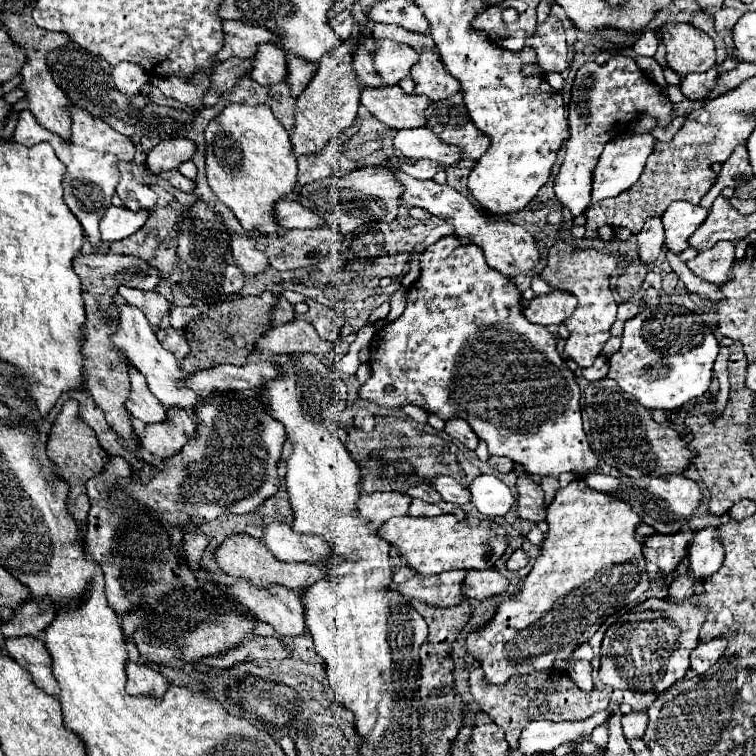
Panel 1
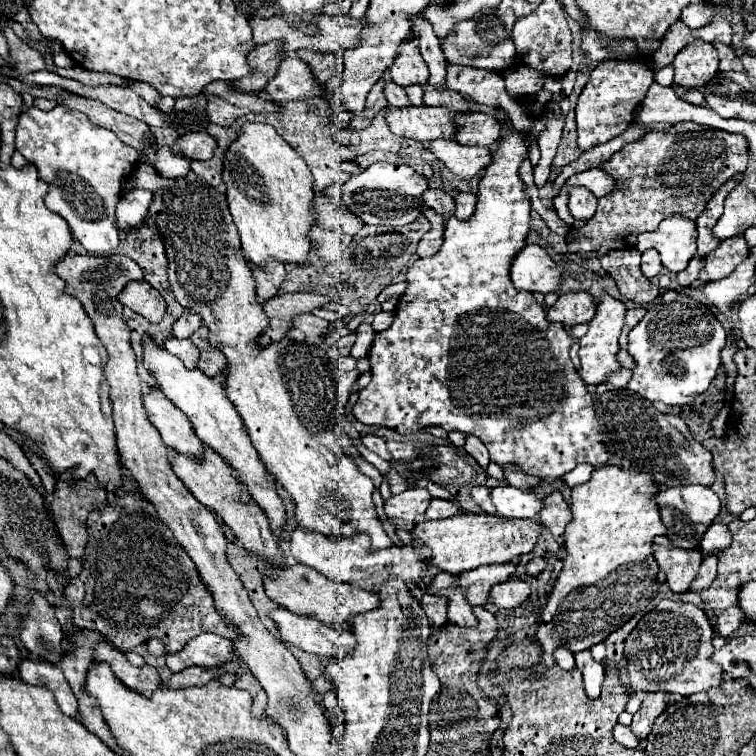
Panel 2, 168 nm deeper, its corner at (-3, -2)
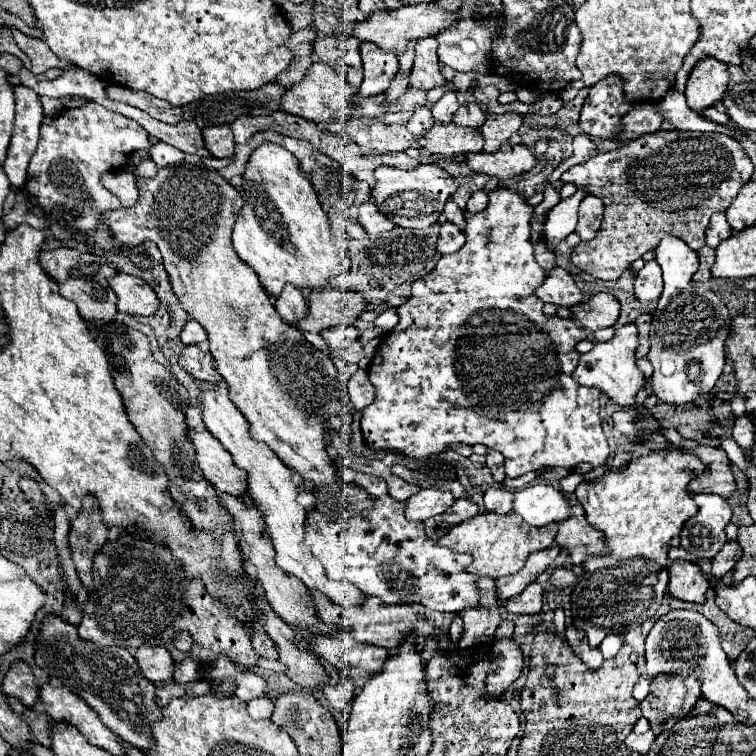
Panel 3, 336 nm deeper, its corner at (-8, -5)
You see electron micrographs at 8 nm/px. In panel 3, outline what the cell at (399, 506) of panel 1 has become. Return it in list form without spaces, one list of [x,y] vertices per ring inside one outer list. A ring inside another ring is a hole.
[[[421,488],[417,494],[405,500],[405,518],[425,522],[431,516],[443,514],[455,502],[451,492],[439,488]]]

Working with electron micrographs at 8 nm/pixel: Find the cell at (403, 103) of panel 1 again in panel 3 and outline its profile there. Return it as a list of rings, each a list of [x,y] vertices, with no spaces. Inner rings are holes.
[[[433,122],[431,130],[427,130],[425,136],[417,136],[415,140],[431,154],[457,156],[483,150],[483,138],[477,128],[463,128],[453,122]]]

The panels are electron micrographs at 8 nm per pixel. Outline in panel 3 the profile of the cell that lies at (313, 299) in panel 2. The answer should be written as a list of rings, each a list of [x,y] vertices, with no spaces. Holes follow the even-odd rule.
[[[315,290],[307,298],[307,316],[295,328],[301,332],[321,332],[327,326],[353,324],[365,310],[365,304],[353,290]]]

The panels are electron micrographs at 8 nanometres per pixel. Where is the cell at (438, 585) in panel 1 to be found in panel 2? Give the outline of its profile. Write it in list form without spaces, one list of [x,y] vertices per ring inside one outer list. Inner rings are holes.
[[[516,563],[502,565],[482,565],[474,571],[466,571],[458,577],[458,583],[466,587],[466,597],[470,605],[484,605],[488,601],[490,589],[498,583],[508,581],[516,573]]]

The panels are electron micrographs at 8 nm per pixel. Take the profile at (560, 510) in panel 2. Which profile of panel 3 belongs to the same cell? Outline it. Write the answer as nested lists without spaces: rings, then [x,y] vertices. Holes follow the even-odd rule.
[[[579,504],[575,506],[575,514],[563,522],[557,522],[557,526],[559,532],[555,536],[555,542],[563,546],[573,564],[583,564],[587,554],[603,554],[603,536],[599,530],[593,530],[593,526],[587,524],[583,508]]]

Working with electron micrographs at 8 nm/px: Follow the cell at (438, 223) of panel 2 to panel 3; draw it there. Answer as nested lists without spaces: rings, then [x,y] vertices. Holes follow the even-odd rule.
[[[441,222],[439,224],[439,240],[437,240],[437,252],[439,254],[451,254],[457,252],[465,244],[463,232],[453,222]]]

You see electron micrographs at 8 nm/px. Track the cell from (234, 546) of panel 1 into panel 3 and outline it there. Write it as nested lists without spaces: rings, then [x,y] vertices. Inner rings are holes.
[[[311,590],[311,602],[315,602],[315,612],[319,614],[321,622],[327,622],[327,626],[339,626],[339,630],[347,632],[353,640],[359,640],[365,644],[395,648],[395,646],[399,646],[405,632],[411,632],[415,636],[435,634],[435,626],[423,616],[423,610],[417,608],[417,604],[389,606],[375,596],[369,596],[363,606],[341,608],[341,606],[335,606],[335,602],[327,602],[327,598],[323,598],[323,594],[315,594],[313,590]]]

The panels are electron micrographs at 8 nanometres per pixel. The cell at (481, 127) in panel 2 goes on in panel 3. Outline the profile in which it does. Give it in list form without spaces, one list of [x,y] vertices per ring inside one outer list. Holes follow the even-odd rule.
[[[515,112],[501,114],[497,118],[487,118],[485,124],[479,128],[479,132],[483,134],[483,142],[485,142],[483,152],[497,152],[499,146],[507,142],[509,136],[521,128],[521,124],[523,120]]]

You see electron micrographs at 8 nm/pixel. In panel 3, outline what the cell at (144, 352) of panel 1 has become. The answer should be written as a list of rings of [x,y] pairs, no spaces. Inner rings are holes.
[[[203,386],[199,392],[199,398],[201,398],[201,416],[205,422],[205,428],[223,444],[223,448],[233,456],[235,464],[247,472],[247,490],[265,520],[265,532],[271,538],[275,552],[277,552],[277,564],[283,570],[295,574],[309,590],[323,592],[329,600],[333,600],[335,604],[343,608],[363,604],[365,596],[359,588],[355,588],[349,582],[329,580],[323,572],[321,562],[313,558],[307,546],[303,546],[307,510],[297,502],[299,490],[291,480],[291,470],[283,462],[279,462],[279,458],[265,444],[249,438],[249,422],[243,418],[237,406],[229,400],[227,388]]]

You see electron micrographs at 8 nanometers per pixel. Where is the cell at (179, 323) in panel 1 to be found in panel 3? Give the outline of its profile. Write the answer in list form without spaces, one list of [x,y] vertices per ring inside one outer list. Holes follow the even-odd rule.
[[[191,318],[181,332],[181,342],[183,344],[205,344],[207,342],[207,332],[203,330],[203,326],[199,326],[199,322],[195,322]]]

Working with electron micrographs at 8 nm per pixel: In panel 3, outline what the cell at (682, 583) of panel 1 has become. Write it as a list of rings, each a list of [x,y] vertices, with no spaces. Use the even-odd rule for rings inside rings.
[[[727,542],[721,550],[719,550],[719,554],[711,560],[711,576],[713,578],[723,578],[733,566],[735,566],[735,556],[739,554],[739,558],[741,558],[741,548],[739,548],[739,544],[737,542]]]

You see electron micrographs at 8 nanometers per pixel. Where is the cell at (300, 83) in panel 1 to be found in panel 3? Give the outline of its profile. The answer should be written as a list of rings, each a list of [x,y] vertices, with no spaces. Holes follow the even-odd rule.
[[[351,34],[343,36],[327,36],[319,38],[313,42],[313,56],[335,68],[335,70],[345,70],[347,66],[351,68],[361,68],[361,56],[359,56],[359,40],[353,38]]]

